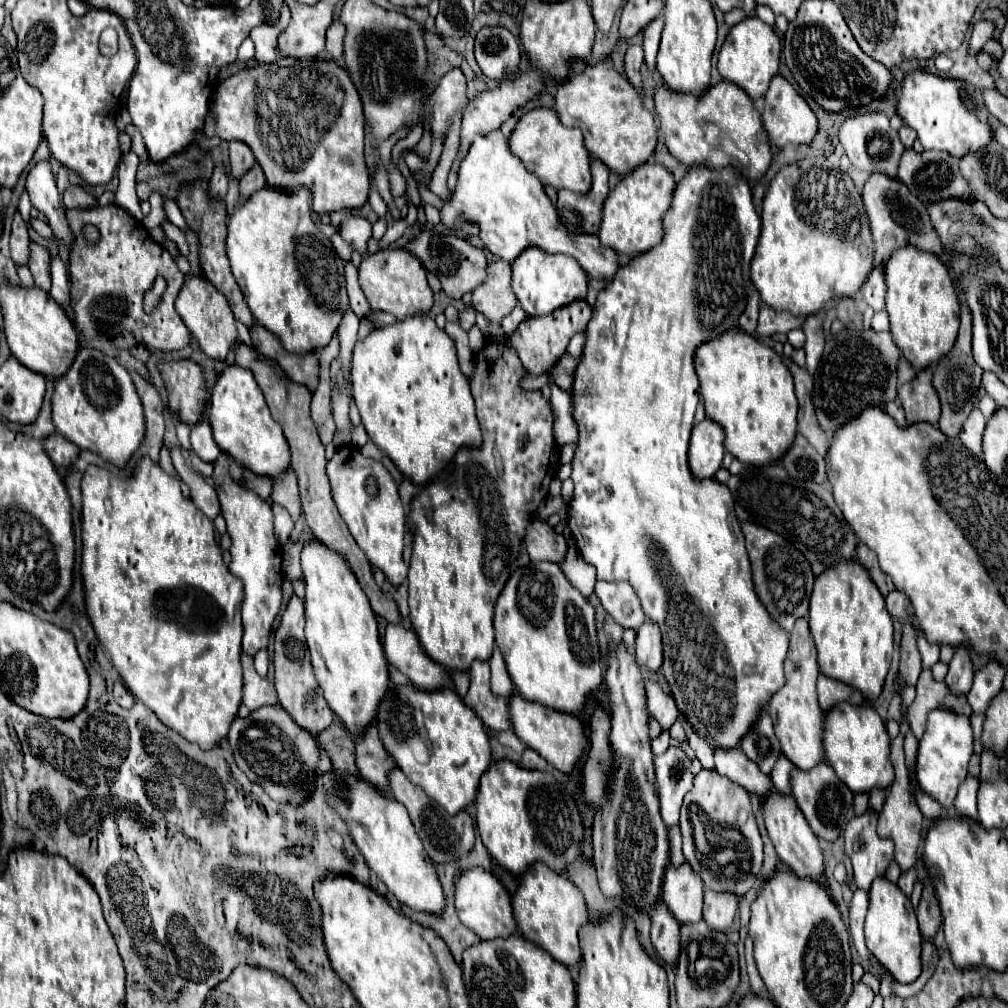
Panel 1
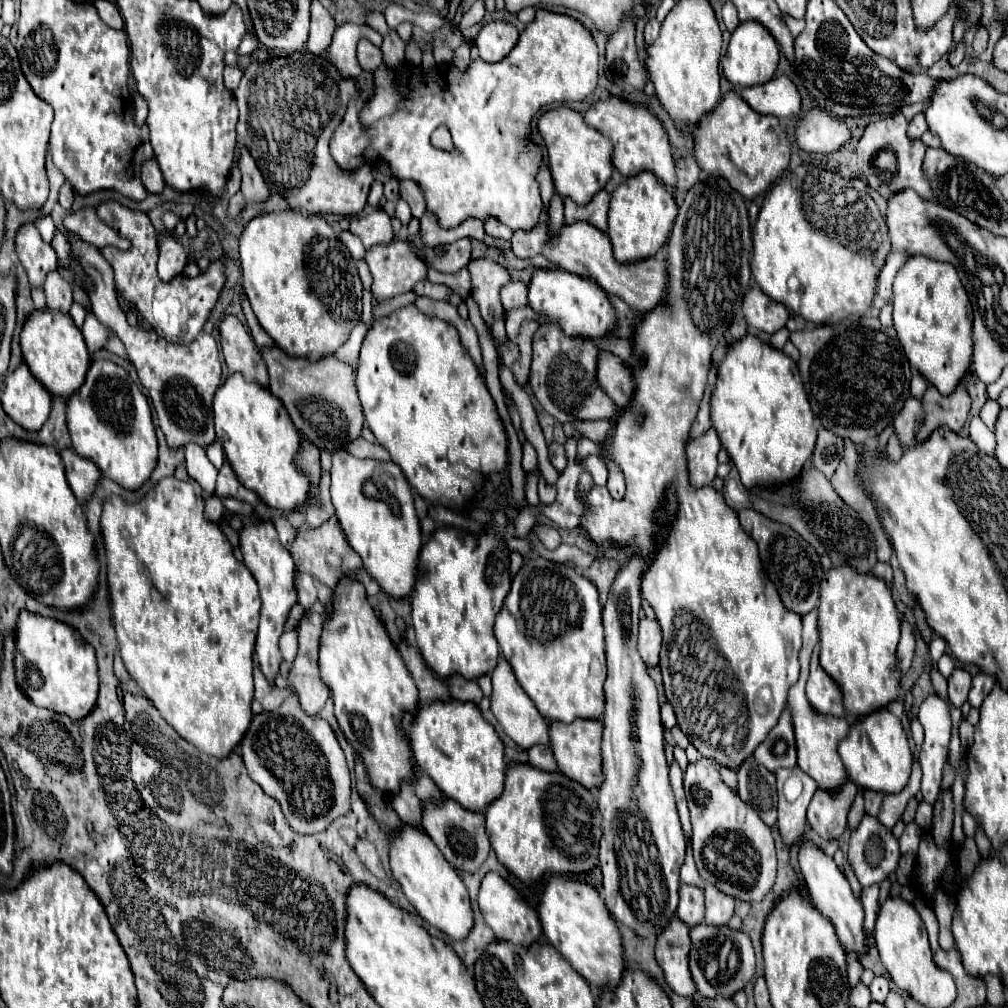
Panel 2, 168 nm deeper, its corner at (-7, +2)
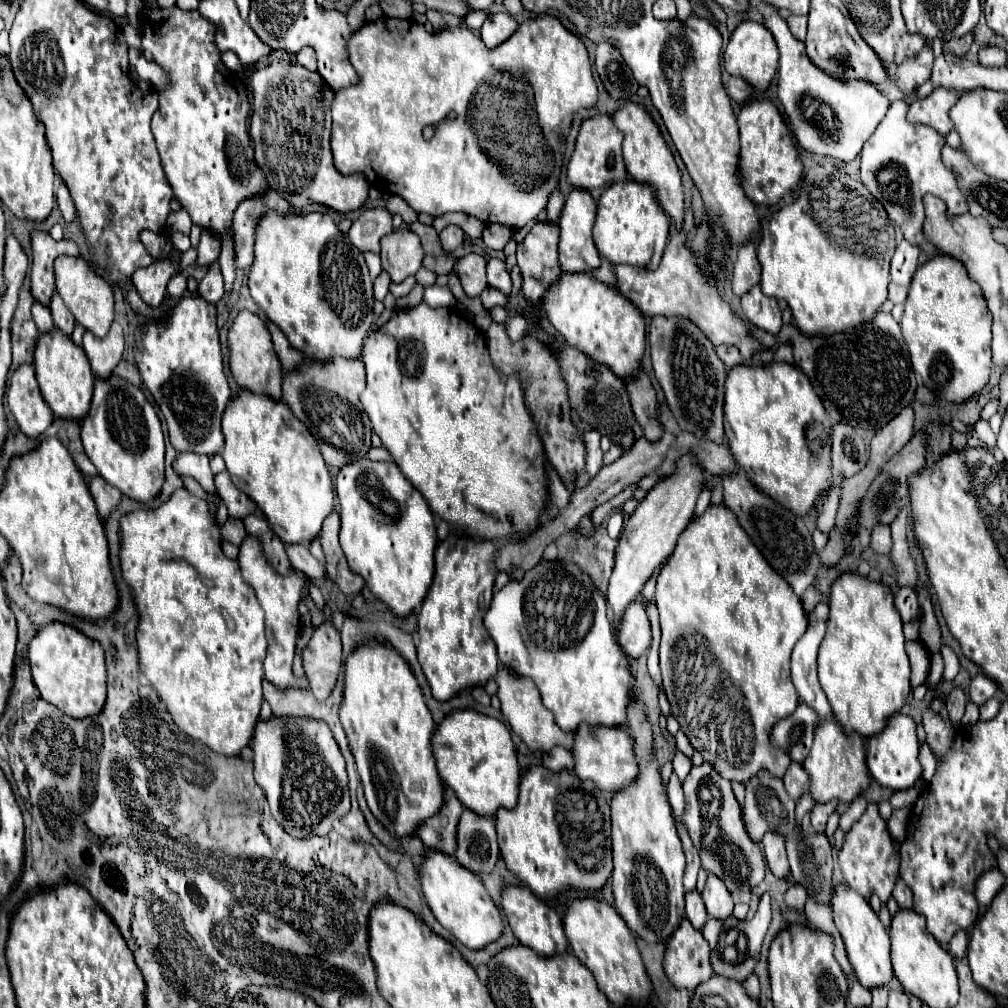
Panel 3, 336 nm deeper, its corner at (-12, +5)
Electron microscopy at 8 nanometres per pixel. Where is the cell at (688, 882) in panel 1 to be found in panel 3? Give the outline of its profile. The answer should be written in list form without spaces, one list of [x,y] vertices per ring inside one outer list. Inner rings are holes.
[[[695,890],[695,892],[687,892],[685,894],[685,912],[687,912],[687,918],[691,920],[691,924],[701,930],[703,924],[709,920],[709,914],[705,910],[705,904],[701,900],[701,894]]]

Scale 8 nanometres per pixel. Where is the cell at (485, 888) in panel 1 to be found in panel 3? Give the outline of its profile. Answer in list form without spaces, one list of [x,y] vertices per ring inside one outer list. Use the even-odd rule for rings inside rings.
[[[505,884],[501,888],[501,910],[503,910],[515,938],[523,946],[531,948],[533,952],[537,952],[541,956],[555,956],[555,954],[567,952],[567,938],[563,934],[561,916],[553,908],[549,908],[545,902],[541,902],[529,888]]]

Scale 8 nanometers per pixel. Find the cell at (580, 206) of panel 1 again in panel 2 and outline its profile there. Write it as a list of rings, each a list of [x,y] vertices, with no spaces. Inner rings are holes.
[[[600,191],[592,197],[590,203],[586,205],[576,205],[574,201],[568,199],[568,203],[564,203],[564,223],[576,223],[576,221],[586,221],[590,225],[594,225],[600,231],[606,231],[606,223],[608,223],[608,203],[610,203],[610,195],[606,191]]]

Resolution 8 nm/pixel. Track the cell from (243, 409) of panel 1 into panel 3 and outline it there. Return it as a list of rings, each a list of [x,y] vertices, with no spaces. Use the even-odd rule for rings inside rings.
[[[241,388],[225,408],[223,436],[225,436],[223,458],[233,484],[239,490],[243,490],[257,504],[257,508],[267,516],[271,530],[287,544],[307,544],[315,536],[319,536],[321,524],[333,512],[337,500],[333,496],[331,476],[319,452],[317,440],[307,430],[307,426],[293,416],[287,404]]]

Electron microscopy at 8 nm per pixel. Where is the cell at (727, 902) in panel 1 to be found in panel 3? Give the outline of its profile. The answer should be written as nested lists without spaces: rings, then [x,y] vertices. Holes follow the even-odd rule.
[[[709,874],[705,890],[703,890],[703,902],[711,918],[729,918],[733,912],[733,898],[723,880],[719,880],[715,874]]]

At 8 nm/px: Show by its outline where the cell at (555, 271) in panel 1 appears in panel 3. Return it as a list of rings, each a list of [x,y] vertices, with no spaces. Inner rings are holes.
[[[585,272],[561,274],[561,278],[543,292],[543,310],[567,344],[577,346],[593,360],[607,364],[621,380],[631,378],[641,366],[645,350],[643,316],[607,284],[593,280]]]

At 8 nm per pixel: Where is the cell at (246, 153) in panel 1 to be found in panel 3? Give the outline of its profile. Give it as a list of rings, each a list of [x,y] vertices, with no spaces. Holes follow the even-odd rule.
[[[267,190],[265,194],[243,200],[233,218],[233,242],[235,242],[235,268],[249,268],[253,264],[253,242],[255,242],[255,224],[259,216],[267,210],[275,210],[279,214],[291,212],[291,206],[279,198],[275,190]]]

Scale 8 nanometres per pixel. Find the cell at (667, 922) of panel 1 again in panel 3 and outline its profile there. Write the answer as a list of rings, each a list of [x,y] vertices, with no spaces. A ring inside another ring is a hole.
[[[687,918],[665,944],[663,970],[675,988],[689,992],[713,976],[709,966],[709,944]]]

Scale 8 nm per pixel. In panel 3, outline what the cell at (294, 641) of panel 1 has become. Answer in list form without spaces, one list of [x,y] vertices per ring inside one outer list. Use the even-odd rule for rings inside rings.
[[[325,612],[323,624],[315,628],[303,650],[303,668],[313,696],[323,702],[331,694],[341,670],[341,638],[331,624],[331,612]]]

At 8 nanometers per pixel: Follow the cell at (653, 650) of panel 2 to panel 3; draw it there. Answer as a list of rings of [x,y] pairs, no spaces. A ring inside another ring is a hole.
[[[641,602],[631,604],[625,612],[623,628],[619,632],[621,648],[631,656],[639,658],[651,648],[651,624]]]

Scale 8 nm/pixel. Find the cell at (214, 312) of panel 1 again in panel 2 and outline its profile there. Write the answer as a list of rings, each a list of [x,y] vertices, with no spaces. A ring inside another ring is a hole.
[[[228,315],[220,323],[220,345],[230,373],[242,373],[246,381],[254,381],[268,389],[268,371],[262,353],[238,317]]]

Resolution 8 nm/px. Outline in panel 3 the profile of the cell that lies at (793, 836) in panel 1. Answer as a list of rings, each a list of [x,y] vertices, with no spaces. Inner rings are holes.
[[[837,884],[837,886],[833,886],[829,908],[833,914],[835,926],[845,942],[849,962],[853,964],[853,970],[855,970],[859,982],[865,988],[885,986],[893,976],[891,960],[889,960],[889,934],[883,928],[883,924],[879,922],[877,914],[869,906],[869,902],[863,896],[859,896],[857,892],[851,892],[851,888],[847,888],[847,884]]]

